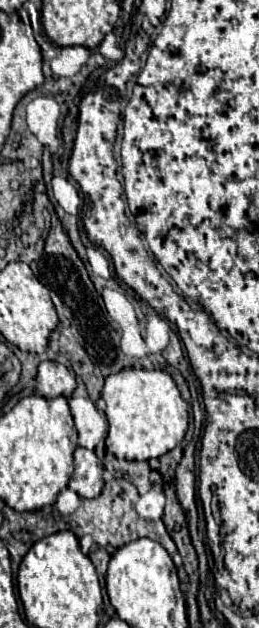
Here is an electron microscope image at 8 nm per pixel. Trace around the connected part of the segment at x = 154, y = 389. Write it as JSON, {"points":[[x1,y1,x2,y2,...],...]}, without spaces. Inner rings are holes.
{"points":[[121,370,105,378,101,392,109,422,107,450,125,460,151,460,167,454,185,438,189,404,181,398,173,378,161,370]]}

